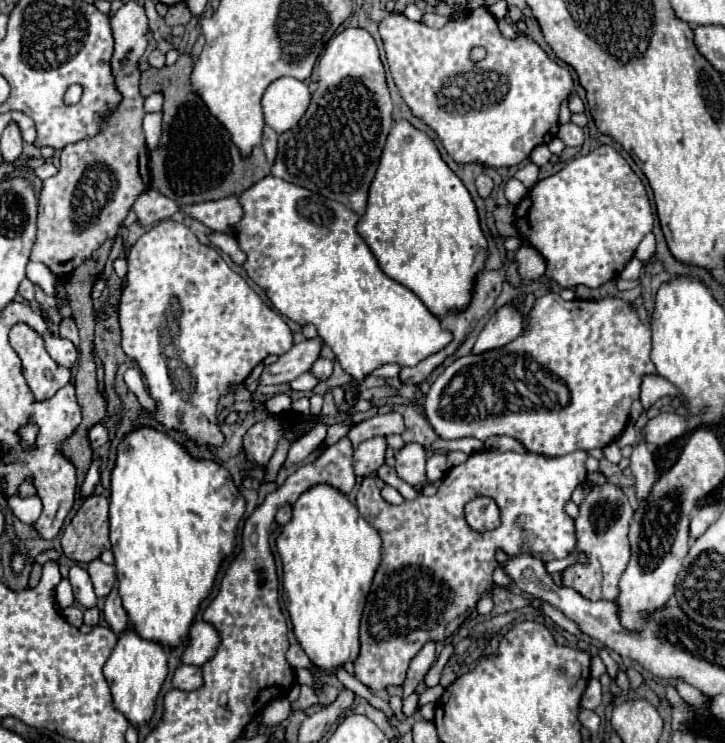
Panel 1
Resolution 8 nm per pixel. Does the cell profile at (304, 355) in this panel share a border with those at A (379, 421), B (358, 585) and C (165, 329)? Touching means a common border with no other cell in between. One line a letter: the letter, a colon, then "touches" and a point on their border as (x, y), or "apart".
A: apart
B: apart
C: touches (286, 351)

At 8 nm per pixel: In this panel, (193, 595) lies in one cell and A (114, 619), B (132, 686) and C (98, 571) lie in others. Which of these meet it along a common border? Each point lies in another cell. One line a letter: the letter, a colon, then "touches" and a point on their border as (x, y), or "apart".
A: touches (122, 605)
B: touches (146, 639)
C: touches (115, 575)

